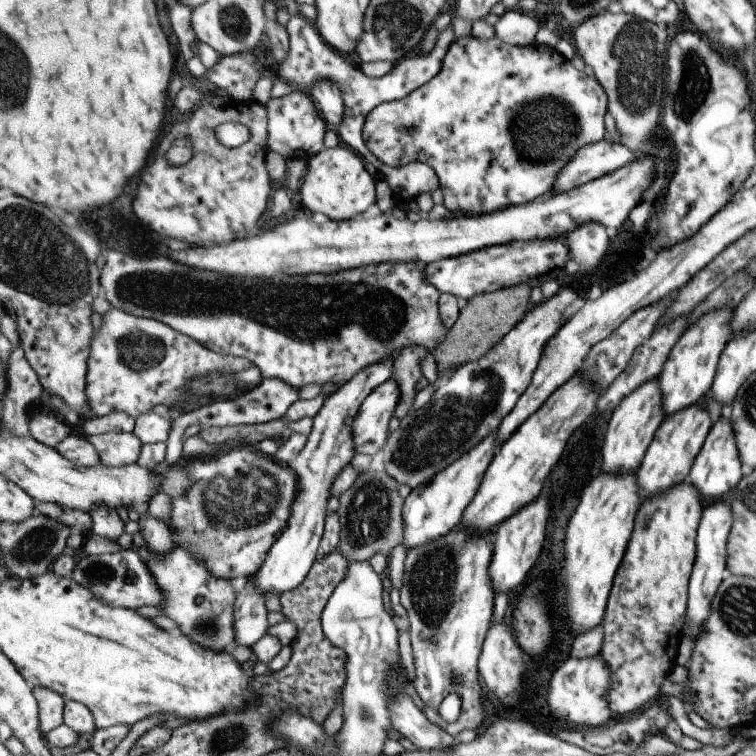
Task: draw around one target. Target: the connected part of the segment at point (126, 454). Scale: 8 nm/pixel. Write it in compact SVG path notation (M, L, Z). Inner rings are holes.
M105 433L88 438L100 452L102 464L120 467L137 463L144 442L133 433Z

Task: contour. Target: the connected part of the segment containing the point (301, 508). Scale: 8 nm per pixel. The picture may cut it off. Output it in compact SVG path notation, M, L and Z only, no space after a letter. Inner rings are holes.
M385 359L360 370L360 373L346 385L326 399L324 407L313 418L313 430L308 436L305 448L289 464L298 478L298 493L292 504L288 528L277 539L276 544L268 552L263 566L257 572L258 585L264 593L274 590L281 596L284 592L296 589L303 584L319 558L320 544L326 529L328 504L332 498L334 485L337 477L352 464L357 454L354 425L368 396L393 376L393 359Z

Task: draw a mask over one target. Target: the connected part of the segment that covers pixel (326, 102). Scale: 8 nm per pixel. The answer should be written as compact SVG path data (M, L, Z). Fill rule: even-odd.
M325 79L316 82L311 88L315 105L321 110L321 114L329 119L332 129L337 128L345 114L344 94L340 86L331 79Z

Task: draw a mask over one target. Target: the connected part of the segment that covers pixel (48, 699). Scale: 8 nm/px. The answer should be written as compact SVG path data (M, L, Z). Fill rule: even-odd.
M46 686L34 687L34 693L40 706L40 729L44 734L55 730L64 722L64 708L68 703L66 698L56 690Z

